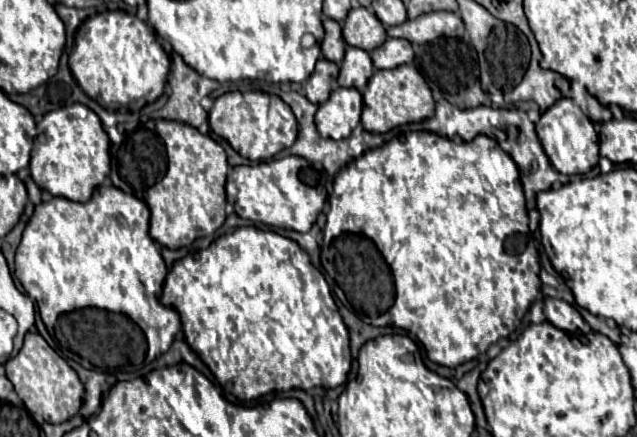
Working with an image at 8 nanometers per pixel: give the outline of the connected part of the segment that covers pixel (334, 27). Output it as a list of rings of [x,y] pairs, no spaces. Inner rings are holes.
[[[321,18],[323,20],[323,28],[325,28],[325,38],[321,42],[321,52],[327,60],[337,62],[337,66],[343,60],[345,54],[345,40],[341,36],[341,24],[331,20],[331,18]]]

